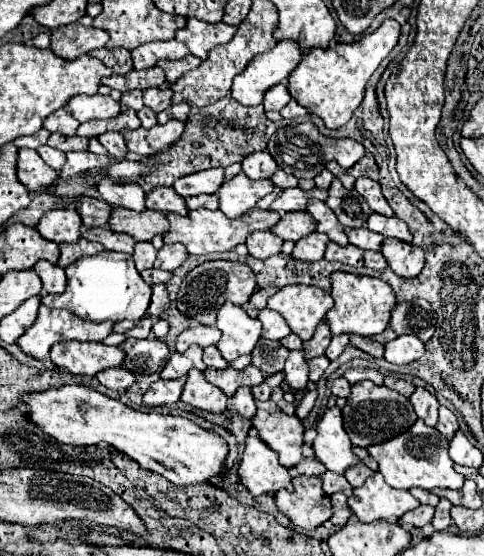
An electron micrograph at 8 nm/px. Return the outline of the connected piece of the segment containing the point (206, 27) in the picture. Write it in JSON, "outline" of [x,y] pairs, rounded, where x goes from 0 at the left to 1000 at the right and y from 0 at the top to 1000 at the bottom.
{"outline":[[[388,32],[388,43],[364,58],[364,68],[388,83],[393,97],[426,108],[438,86],[475,76],[483,61],[488,61],[488,50],[463,40],[430,43],[409,32]]]}

